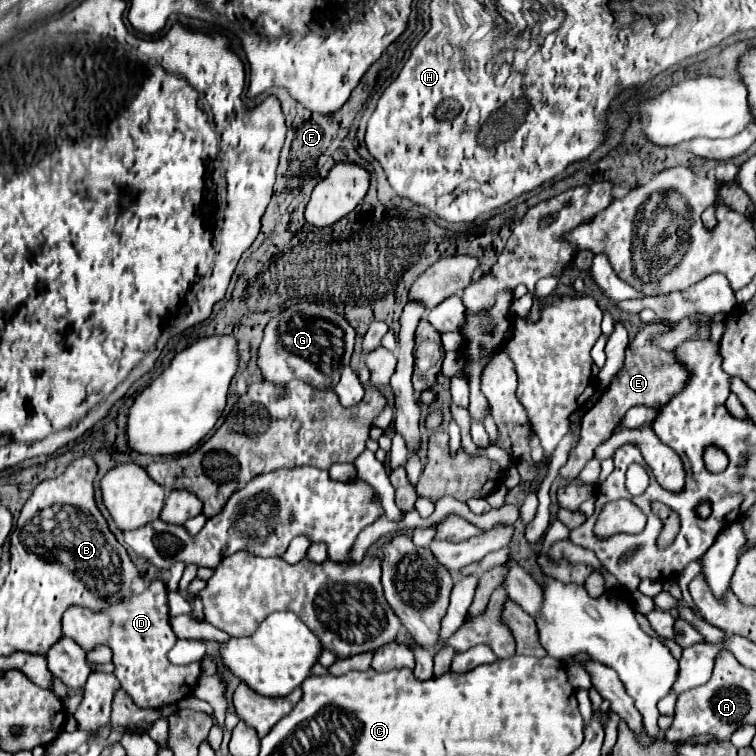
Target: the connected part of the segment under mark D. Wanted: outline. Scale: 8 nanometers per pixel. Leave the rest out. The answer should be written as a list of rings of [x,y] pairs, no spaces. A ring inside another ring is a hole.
[[[154,580],[142,594],[122,598],[120,604],[102,610],[100,614],[72,606],[64,612],[64,636],[76,640],[84,650],[92,650],[98,644],[108,644],[114,652],[114,674],[120,678],[124,692],[140,708],[162,708],[180,702],[190,696],[198,684],[200,664],[174,666],[166,654],[176,644],[176,634],[168,624],[166,586]]]

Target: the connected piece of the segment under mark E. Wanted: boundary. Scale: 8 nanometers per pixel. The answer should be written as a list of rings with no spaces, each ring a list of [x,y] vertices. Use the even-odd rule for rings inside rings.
[[[650,324],[644,330],[638,332],[638,336],[630,342],[628,350],[626,350],[626,362],[624,368],[614,376],[610,388],[602,394],[602,398],[584,414],[582,418],[582,438],[580,444],[576,446],[576,450],[572,450],[568,454],[568,462],[560,468],[560,476],[566,480],[574,480],[578,478],[580,470],[586,466],[588,460],[592,460],[594,456],[594,448],[608,440],[618,424],[618,420],[632,408],[638,404],[644,406],[654,406],[660,408],[662,404],[666,404],[672,396],[676,396],[676,392],[680,392],[686,386],[688,380],[688,372],[684,370],[684,366],[680,366],[674,358],[674,352],[664,352],[660,350],[652,338],[660,332],[666,332],[670,326],[666,324]]]

